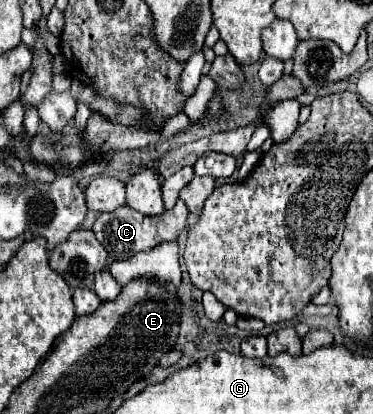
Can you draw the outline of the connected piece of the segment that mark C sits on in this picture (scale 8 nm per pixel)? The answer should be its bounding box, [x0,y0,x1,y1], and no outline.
[93,200,189,260]

